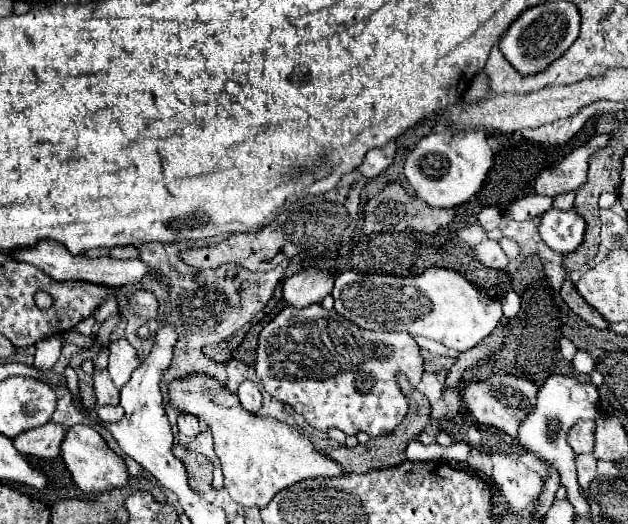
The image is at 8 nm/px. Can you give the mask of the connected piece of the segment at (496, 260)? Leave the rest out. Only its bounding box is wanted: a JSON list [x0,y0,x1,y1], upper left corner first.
[472,240,508,270]

